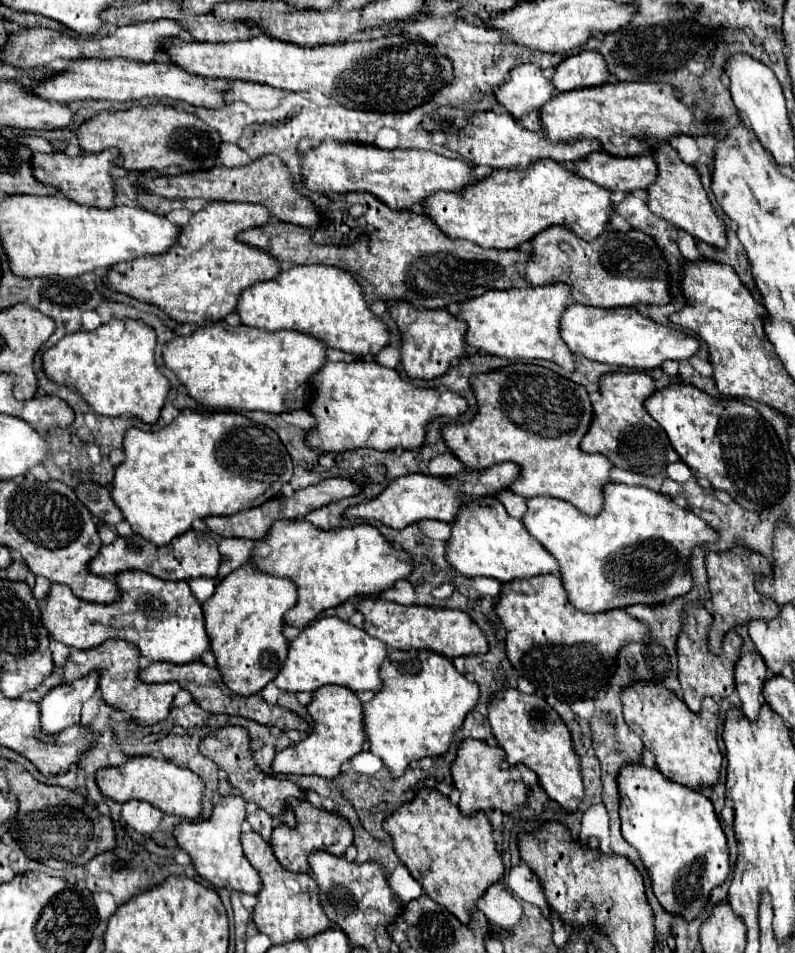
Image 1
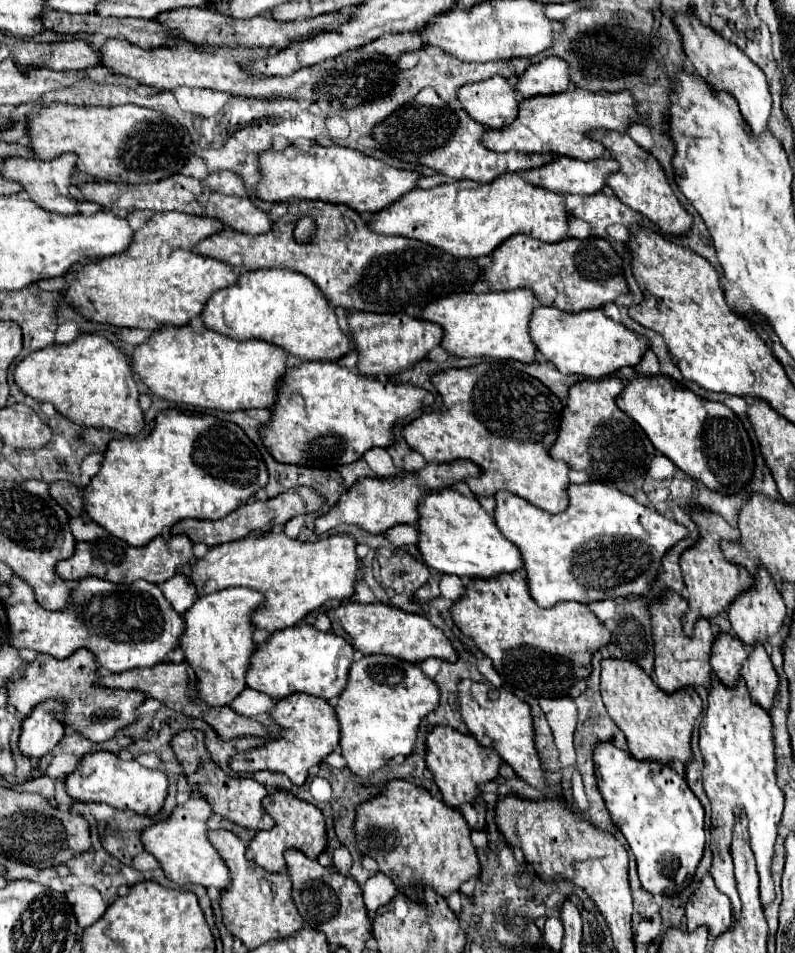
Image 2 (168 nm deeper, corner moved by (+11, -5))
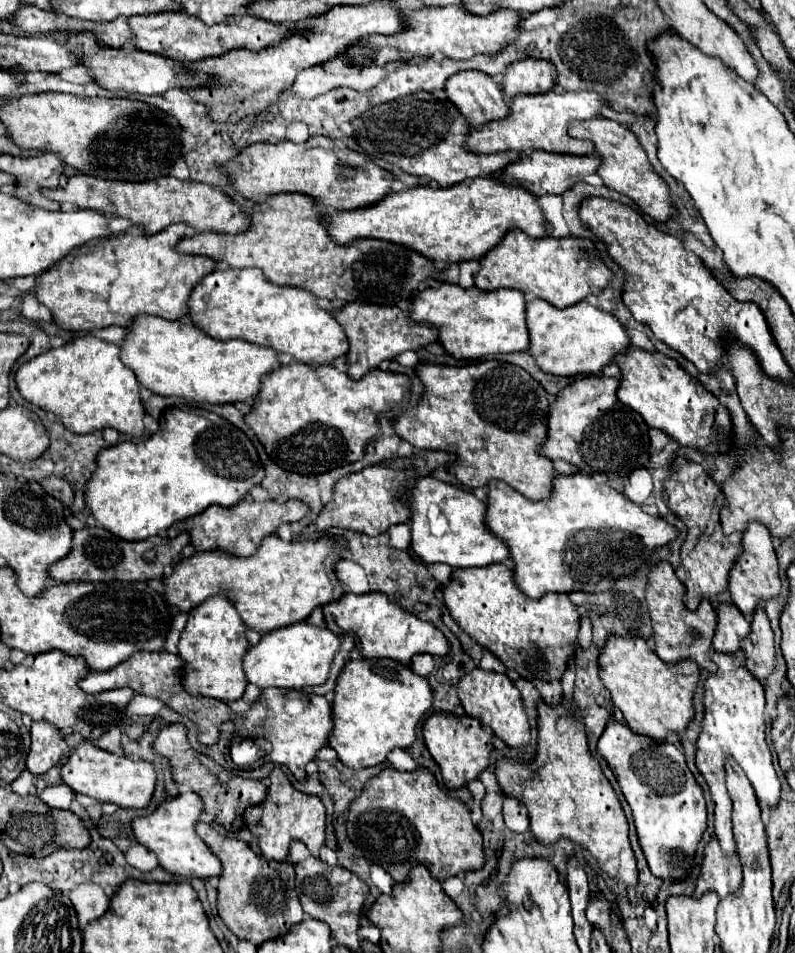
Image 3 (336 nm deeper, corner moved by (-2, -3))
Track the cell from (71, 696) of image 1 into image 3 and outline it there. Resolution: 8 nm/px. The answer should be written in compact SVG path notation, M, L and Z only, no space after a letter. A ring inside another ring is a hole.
M33 723L31 727L31 749L27 755L27 771L33 775L43 775L51 767L59 765L63 751L59 749L59 741L63 735L51 727L49 723Z

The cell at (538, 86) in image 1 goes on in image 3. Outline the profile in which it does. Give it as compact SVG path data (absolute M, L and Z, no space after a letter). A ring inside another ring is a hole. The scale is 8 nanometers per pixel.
M459 71L445 81L447 99L459 107L469 125L483 125L507 115L501 85L479 71Z

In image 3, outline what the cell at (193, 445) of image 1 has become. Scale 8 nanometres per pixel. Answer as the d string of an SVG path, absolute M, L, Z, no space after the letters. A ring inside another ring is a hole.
M167 409L161 415L159 431L147 441L123 441L97 453L97 469L85 483L85 505L103 529L127 541L141 541L157 535L157 531L169 529L175 521L199 515L209 505L217 503L231 507L239 503L251 487L263 481L263 477L265 469L259 463L253 443L227 419L213 413L201 415L195 411Z

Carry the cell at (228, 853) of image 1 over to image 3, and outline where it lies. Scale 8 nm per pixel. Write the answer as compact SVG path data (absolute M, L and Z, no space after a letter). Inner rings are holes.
M185 791L185 793L179 793L177 797L163 801L153 813L133 819L131 829L133 829L135 839L141 845L145 845L151 853L157 855L159 865L165 871L173 875L181 875L181 877L207 879L211 875L219 875L221 863L209 851L209 847L205 847L205 843L195 835L197 817L201 813L203 813L203 801L193 791Z

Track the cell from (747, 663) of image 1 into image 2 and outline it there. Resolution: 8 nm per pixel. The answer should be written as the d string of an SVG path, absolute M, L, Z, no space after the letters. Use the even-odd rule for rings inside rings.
M726 633L726 635L718 635L714 641L710 665L714 669L714 675L722 681L722 685L736 687L746 657L748 657L746 647L736 637Z

